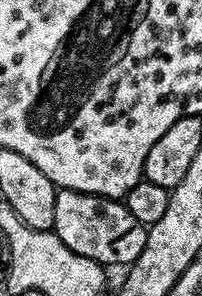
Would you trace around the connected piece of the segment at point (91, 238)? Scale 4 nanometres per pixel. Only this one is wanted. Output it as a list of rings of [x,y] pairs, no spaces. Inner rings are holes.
[[[64,188],[56,193],[52,231],[68,249],[103,267],[131,266],[144,250],[148,236],[147,226],[140,223],[121,200]]]

